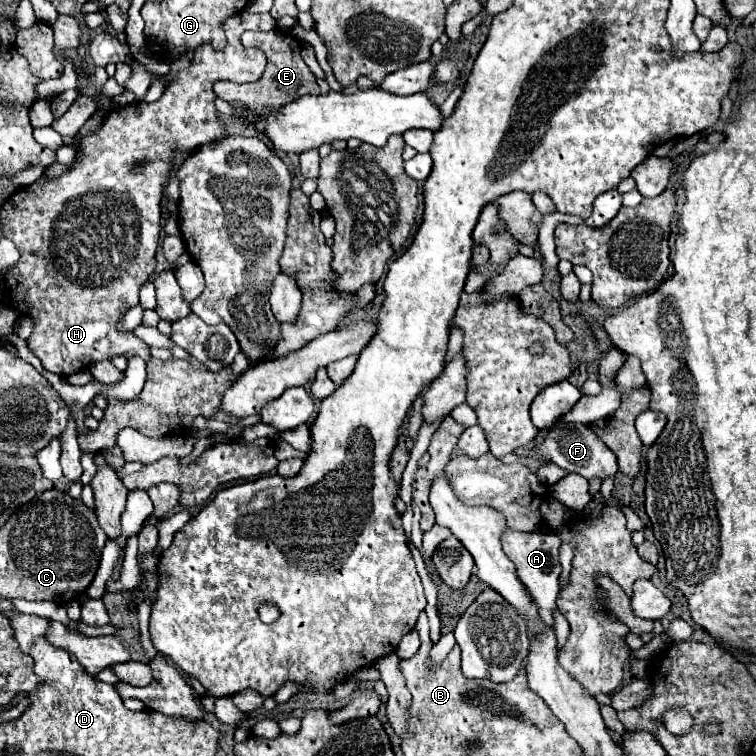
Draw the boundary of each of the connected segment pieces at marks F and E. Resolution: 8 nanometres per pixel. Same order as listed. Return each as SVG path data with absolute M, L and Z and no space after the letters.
M556 424L548 432L546 440L534 452L548 456L554 464L564 468L566 472L576 472L586 480L592 480L592 478L604 480L618 472L616 454L598 436L594 436L584 424Z
M278 28L270 30L270 32L246 31L241 35L240 40L244 47L260 48L266 54L266 58L268 58L266 70L260 76L260 80L252 82L252 84L234 84L228 80L216 82L214 84L216 96L220 96L226 102L240 100L256 112L266 112L268 108L280 108L280 106L284 106L304 94L320 94L320 86L316 84L316 76L310 72L310 68L306 66L306 62L300 56L300 50L302 50L300 40L294 38L292 32L278 30Z

